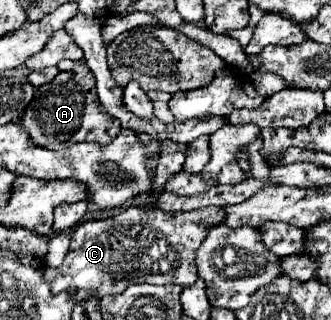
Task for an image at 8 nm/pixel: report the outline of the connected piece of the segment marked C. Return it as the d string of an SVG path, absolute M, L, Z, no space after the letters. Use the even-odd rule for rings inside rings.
M129 207L127 211L103 219L81 223L73 237L71 249L61 267L45 267L45 277L53 293L69 291L75 299L83 301L89 295L119 295L133 283L151 285L181 285L189 287L197 281L195 251L205 241L211 227L221 225L225 219L223 209L195 209L189 213L167 213L161 209ZM113 229L139 229L141 233L121 239L113 237Z

